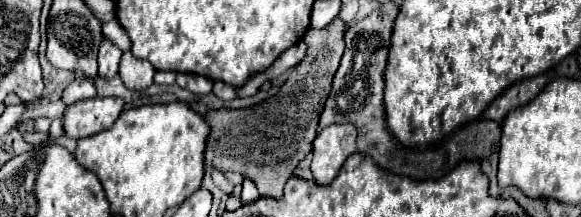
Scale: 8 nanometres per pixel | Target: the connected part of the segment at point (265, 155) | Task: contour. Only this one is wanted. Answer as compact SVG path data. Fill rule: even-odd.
M340 17L324 29L310 29L302 37L308 47L306 57L292 69L276 99L270 97L246 109L218 109L204 115L212 127L206 161L220 171L236 171L250 177L260 195L280 199L296 165L312 151L318 117L332 91L332 77L340 67L340 57L344 55L344 33L346 23Z

